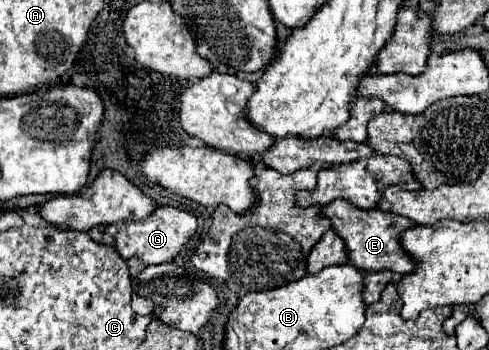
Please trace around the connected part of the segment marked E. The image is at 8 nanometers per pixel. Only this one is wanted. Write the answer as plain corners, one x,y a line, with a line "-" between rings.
337,199
329,205
325,205
321,213
331,219
333,229
345,241
351,265
355,265
363,271
389,269
389,271
401,273
401,275
409,275
417,269
417,261
401,247
401,233
405,229
417,227
417,223
413,223
411,219
405,219
405,217
399,217
399,215
393,215
393,213
385,213
381,209
365,211
365,209
351,205
345,199

